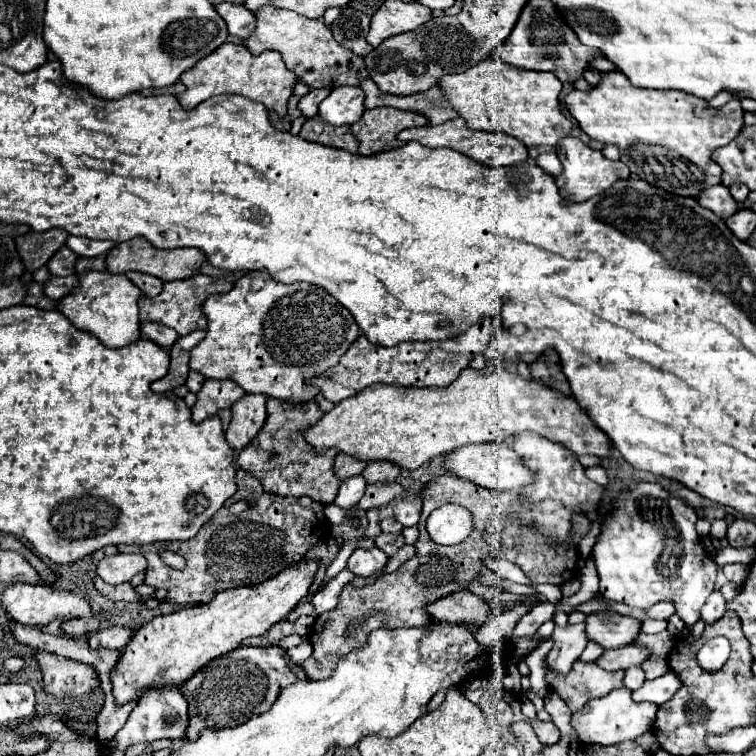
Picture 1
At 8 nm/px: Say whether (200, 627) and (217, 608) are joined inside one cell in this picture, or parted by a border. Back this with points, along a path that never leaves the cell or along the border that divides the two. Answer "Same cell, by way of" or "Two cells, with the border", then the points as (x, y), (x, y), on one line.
Same cell, by way of (207, 617)

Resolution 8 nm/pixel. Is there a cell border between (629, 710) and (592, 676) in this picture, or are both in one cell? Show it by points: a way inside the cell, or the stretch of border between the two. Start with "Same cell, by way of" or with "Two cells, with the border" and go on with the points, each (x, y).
Two cells, with the border (573, 714), (581, 711), (590, 699), (609, 695), (610, 691), (625, 686)

